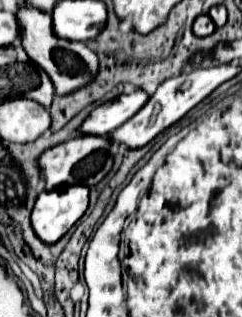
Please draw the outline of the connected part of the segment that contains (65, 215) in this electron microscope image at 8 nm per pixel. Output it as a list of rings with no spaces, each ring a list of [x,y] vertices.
[[[84,185],[42,191],[32,211],[36,235],[46,243],[56,243],[84,215],[88,201],[90,189],[84,189]]]

